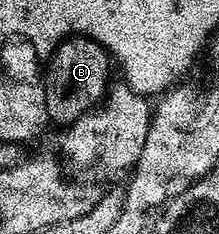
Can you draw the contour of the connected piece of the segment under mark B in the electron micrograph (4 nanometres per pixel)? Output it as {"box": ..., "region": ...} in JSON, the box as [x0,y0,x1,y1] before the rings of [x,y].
{"box":[42,35,110,127],"region":[[[73,35],[61,41],[51,57],[47,58],[46,65],[48,70],[45,68],[42,73],[44,102],[49,122],[53,126],[56,124],[67,127],[82,115],[92,112],[103,102],[110,88],[110,80],[108,81],[110,54],[91,37]]]}

